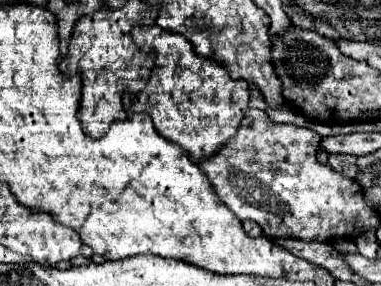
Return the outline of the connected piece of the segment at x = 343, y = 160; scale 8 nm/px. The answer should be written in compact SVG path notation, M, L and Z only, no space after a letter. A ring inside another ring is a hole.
M332 153L330 157L328 157L328 163L336 169L336 171L340 171L342 175L346 175L346 177L356 177L356 173L358 173L358 167L356 167L356 157L354 155L342 155L342 153Z

